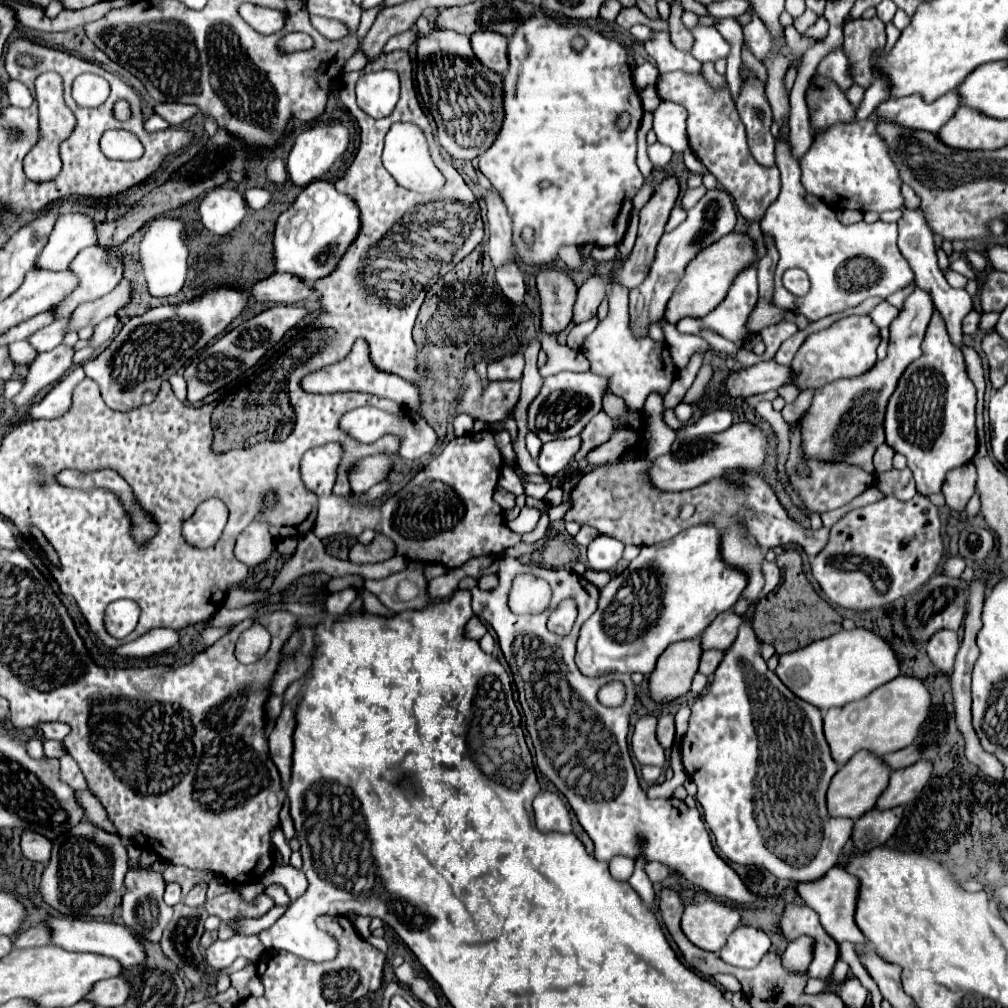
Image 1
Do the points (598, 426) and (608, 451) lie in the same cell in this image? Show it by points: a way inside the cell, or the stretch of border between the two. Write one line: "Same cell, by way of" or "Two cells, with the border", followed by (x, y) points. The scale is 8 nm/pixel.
Two cells, with the border (584, 462), (588, 452), (607, 442), (615, 431)

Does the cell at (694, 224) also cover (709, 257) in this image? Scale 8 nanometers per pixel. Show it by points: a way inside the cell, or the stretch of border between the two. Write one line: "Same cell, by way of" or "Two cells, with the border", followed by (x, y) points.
Two cells, with the border (679, 283), (681, 277), (684, 277), (685, 269), (692, 262), (693, 257), (698, 256), (704, 248), (714, 244), (720, 238), (735, 231)

